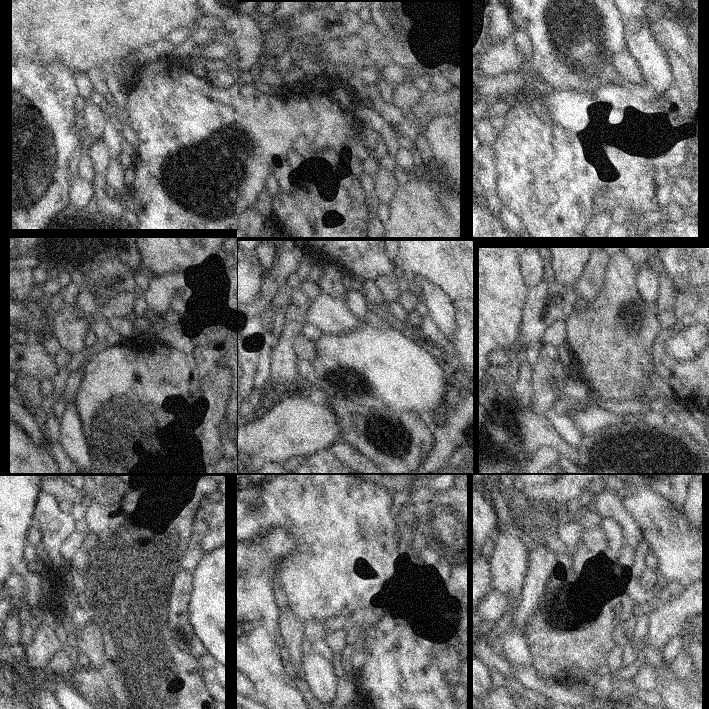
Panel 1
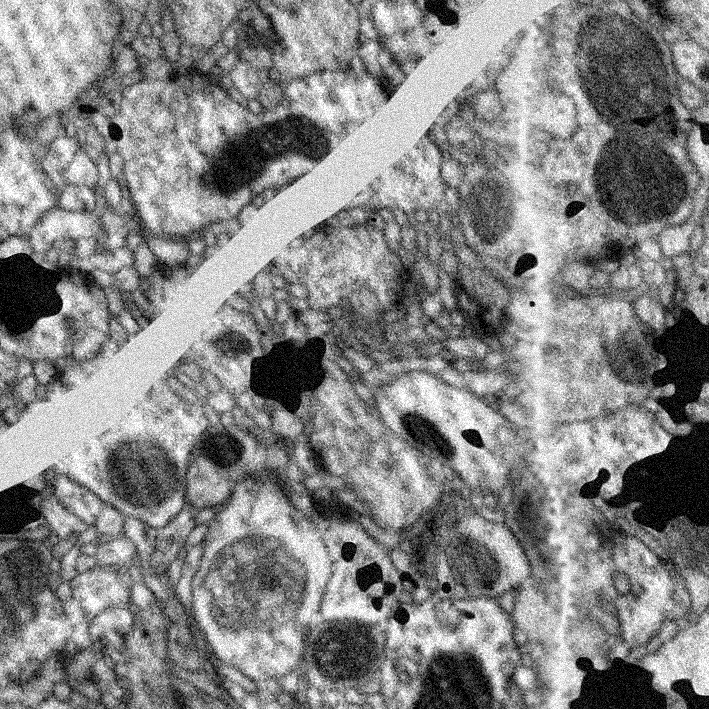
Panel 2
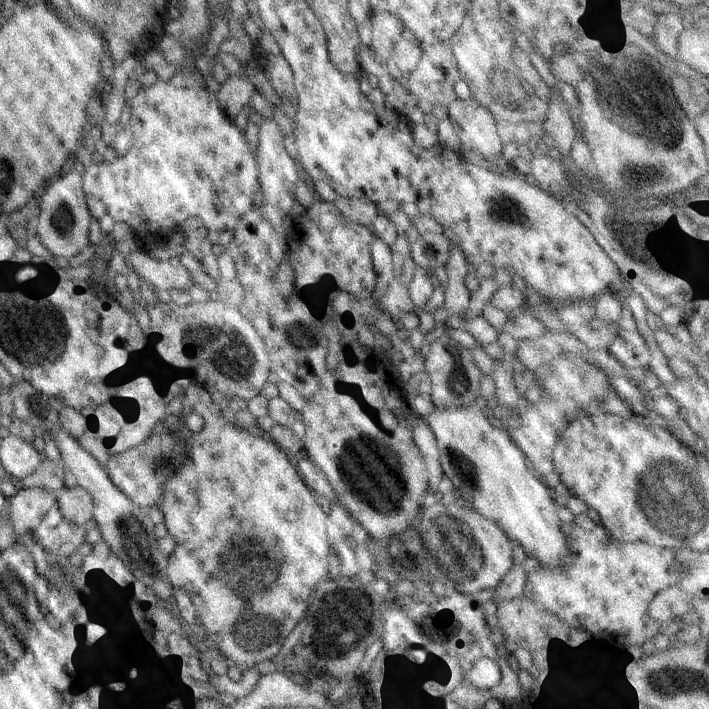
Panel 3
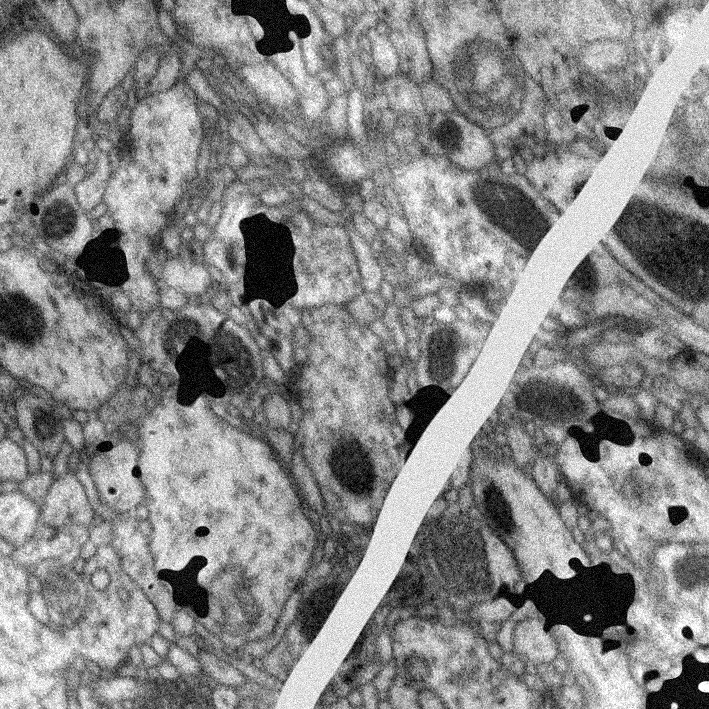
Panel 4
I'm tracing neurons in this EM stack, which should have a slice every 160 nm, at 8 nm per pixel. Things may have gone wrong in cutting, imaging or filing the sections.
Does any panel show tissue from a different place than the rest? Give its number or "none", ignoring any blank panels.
none

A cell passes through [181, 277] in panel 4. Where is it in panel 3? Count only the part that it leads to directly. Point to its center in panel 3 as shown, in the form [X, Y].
[156, 274]

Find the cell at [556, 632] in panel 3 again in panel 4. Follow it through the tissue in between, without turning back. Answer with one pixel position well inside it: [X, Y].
[531, 642]

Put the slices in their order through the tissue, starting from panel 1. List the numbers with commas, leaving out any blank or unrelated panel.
1, 2, 3, 4

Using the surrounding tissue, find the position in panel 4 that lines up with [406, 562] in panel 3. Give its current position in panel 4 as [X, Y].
[420, 571]

